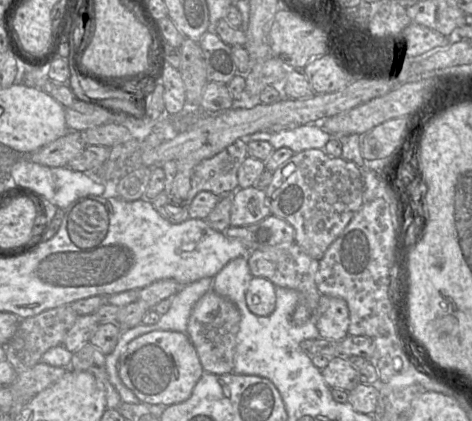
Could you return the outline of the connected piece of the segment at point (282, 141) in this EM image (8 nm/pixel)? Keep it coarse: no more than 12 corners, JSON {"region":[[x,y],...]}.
{"region":[[320,124],[260,131],[240,139],[268,141],[294,153],[324,149],[332,135]]}

